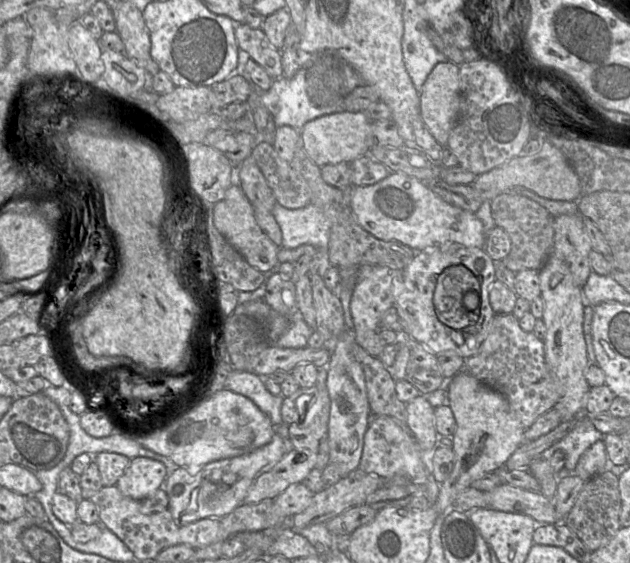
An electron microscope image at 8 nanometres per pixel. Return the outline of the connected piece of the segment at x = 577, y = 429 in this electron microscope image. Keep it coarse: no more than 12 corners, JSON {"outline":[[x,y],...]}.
{"outline":[[587,415],[575,418],[574,427],[543,451],[566,455],[565,468],[574,470],[581,455],[603,440]]}

